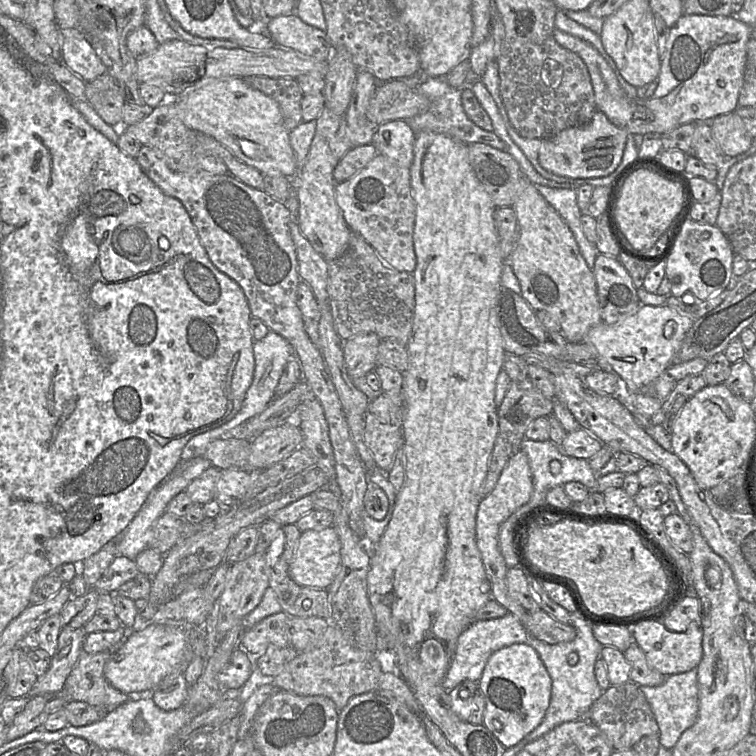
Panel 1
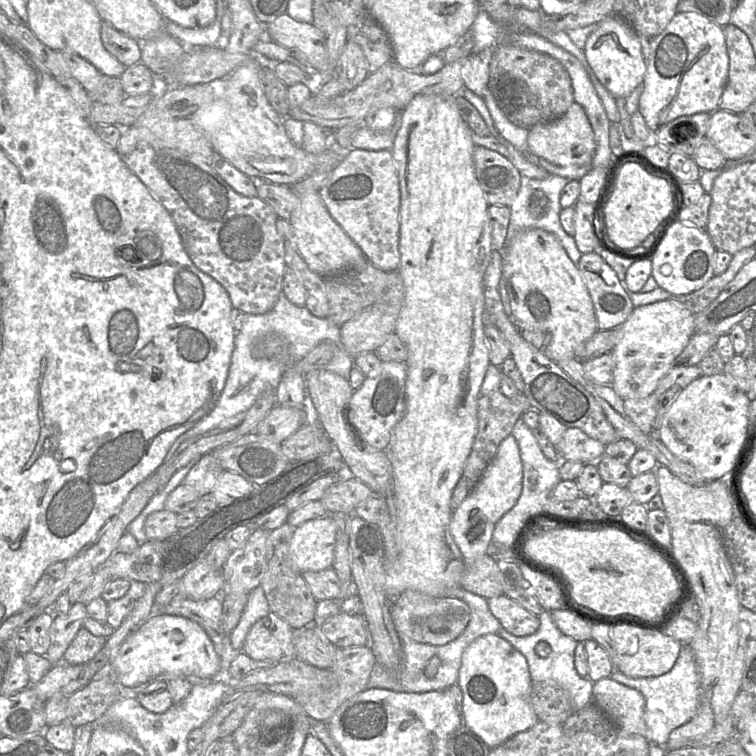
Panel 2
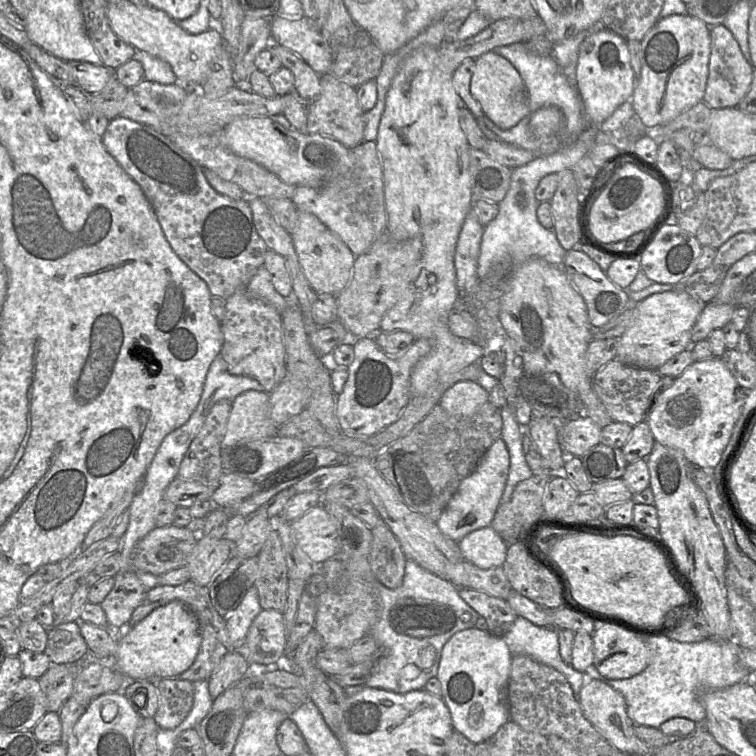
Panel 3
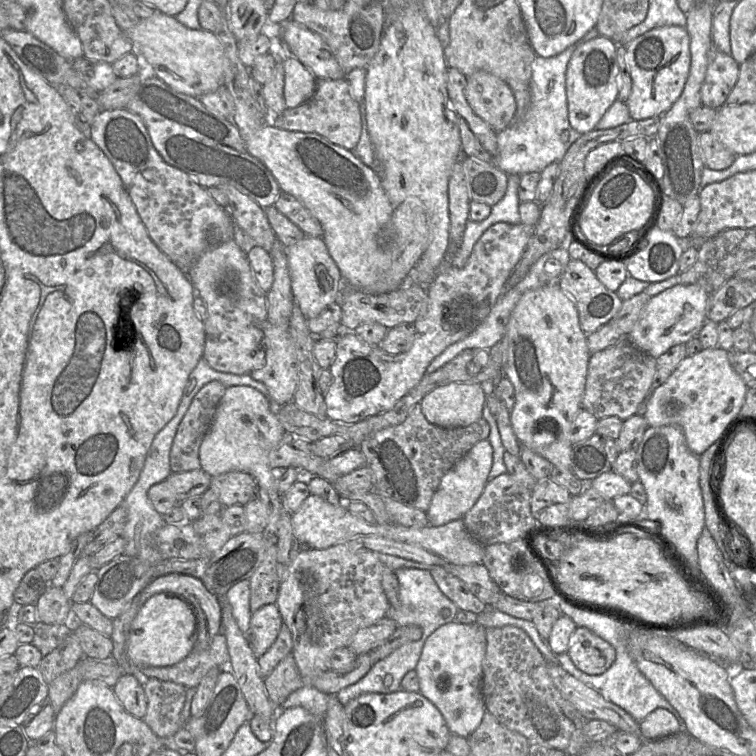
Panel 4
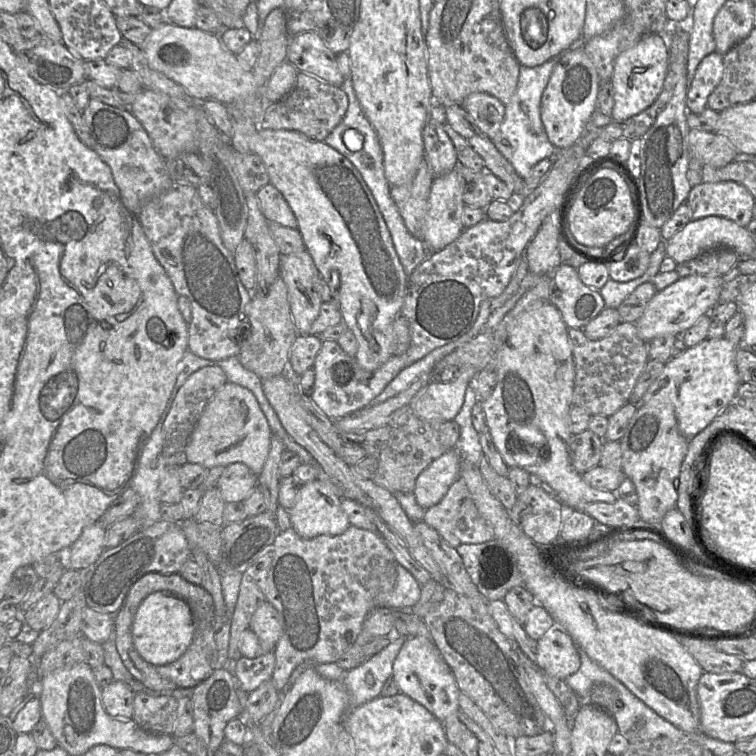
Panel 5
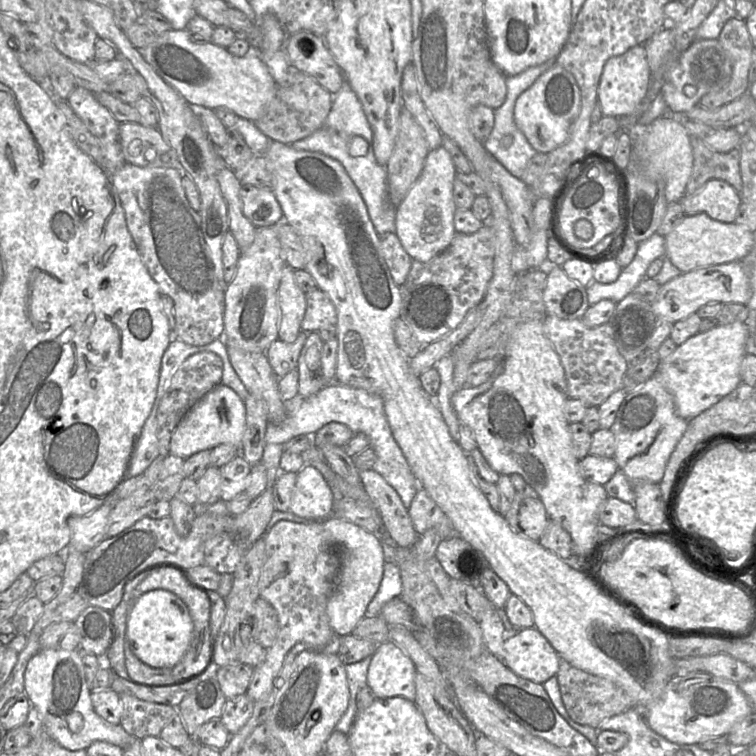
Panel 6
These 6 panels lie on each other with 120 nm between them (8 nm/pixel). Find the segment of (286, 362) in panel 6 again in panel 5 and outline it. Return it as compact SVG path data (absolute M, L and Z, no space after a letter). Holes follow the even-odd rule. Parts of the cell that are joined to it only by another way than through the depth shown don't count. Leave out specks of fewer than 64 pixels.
M310 333L299 335L293 342L289 354L289 372L300 375L312 369L321 349L323 338Z

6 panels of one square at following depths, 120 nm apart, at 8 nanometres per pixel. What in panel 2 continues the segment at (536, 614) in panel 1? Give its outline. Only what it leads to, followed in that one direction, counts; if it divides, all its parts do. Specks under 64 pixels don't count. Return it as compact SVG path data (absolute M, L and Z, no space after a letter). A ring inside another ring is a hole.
M504 595L487 599L491 613L500 622L502 629L515 636L527 636L535 633L540 620L518 602Z

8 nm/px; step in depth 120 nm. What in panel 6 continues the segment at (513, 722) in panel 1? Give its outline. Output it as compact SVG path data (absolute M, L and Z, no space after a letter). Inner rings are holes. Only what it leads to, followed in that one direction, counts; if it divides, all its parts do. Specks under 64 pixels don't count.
M393 641L378 645L371 655L367 686L376 699L402 697L414 702L417 670L411 658Z

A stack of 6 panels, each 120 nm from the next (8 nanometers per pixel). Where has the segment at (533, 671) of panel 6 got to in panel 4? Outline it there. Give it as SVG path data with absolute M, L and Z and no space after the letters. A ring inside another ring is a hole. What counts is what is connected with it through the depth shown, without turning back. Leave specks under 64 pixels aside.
M577 627L571 636L567 654L582 672L598 676L615 662L616 649L587 628Z

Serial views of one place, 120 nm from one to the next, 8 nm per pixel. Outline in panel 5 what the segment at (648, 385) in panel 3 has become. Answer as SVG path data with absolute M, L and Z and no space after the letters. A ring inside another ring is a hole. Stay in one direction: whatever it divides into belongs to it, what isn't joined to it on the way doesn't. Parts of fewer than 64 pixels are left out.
M621 322L607 337L600 340L590 340L583 329L569 328L575 361L574 404L588 410L591 415L610 417L630 401L632 391L642 374L649 357L647 343L639 336L636 323Z

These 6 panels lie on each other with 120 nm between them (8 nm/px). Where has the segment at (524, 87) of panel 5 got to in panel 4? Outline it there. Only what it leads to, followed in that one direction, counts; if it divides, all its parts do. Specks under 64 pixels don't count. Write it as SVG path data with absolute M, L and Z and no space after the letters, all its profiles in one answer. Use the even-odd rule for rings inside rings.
M579 43L572 45L554 57L537 56L533 61L529 106L521 117L497 133L498 151L493 157L493 163L508 175L541 173L548 165L559 163L581 136L569 123L566 94L566 71L578 45Z

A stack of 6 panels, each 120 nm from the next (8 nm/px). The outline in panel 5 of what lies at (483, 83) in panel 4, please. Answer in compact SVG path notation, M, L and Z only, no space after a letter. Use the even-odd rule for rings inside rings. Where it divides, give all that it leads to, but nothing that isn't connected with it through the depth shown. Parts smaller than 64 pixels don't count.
M474 92L465 98L463 106L475 125L493 141L503 122L506 105L488 93Z

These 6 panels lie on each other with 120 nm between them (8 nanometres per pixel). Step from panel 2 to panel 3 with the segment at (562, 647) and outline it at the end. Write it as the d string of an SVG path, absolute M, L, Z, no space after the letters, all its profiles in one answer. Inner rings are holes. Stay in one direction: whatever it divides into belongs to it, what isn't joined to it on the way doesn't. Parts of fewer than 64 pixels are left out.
M518 617L510 630L501 637L514 655L528 656L562 674L579 696L585 684L583 673L565 663L559 650L559 635L554 627L541 627Z

